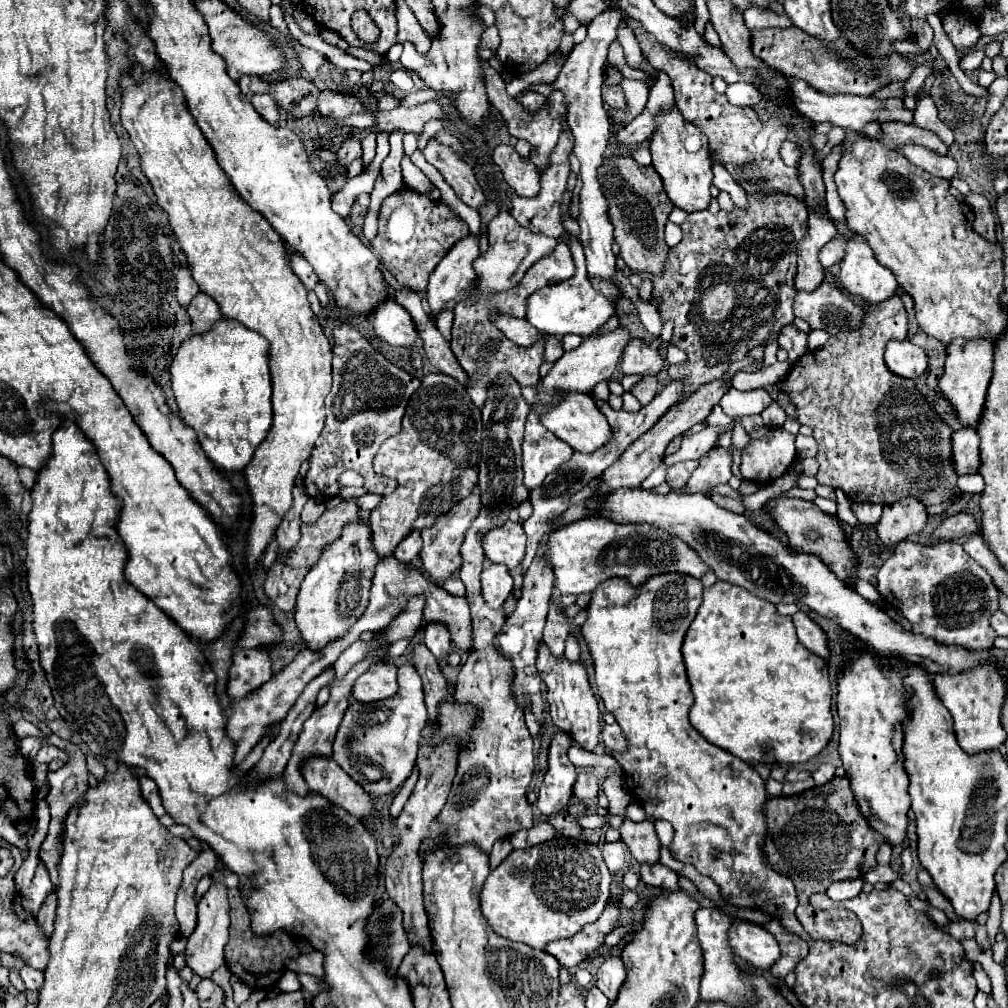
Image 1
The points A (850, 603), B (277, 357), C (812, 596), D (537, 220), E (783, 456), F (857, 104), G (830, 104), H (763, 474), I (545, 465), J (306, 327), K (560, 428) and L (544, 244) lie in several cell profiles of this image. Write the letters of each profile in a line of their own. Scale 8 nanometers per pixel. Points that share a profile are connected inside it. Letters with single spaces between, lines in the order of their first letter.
A C
B J
D
E H
F G
I
K
L

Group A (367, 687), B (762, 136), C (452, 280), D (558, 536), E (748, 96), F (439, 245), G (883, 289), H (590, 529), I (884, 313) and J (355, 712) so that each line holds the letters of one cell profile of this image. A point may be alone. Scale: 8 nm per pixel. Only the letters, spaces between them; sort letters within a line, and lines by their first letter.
A
B
C
D H
E
F
G
I
J

